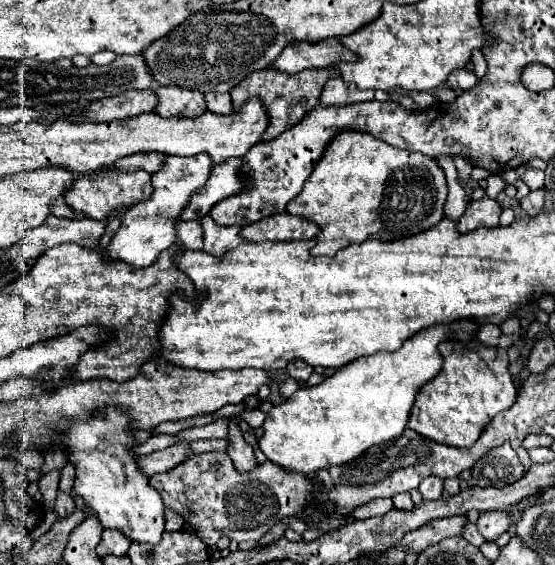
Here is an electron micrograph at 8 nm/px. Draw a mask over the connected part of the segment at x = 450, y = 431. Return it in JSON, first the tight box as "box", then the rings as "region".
{"box":[408,340,516,448],"region":[[[480,340],[470,346],[444,342],[438,350],[444,358],[444,366],[436,378],[420,388],[408,426],[434,442],[470,448],[486,424],[516,402],[516,388],[508,372],[508,352],[506,348],[486,346]]]}

